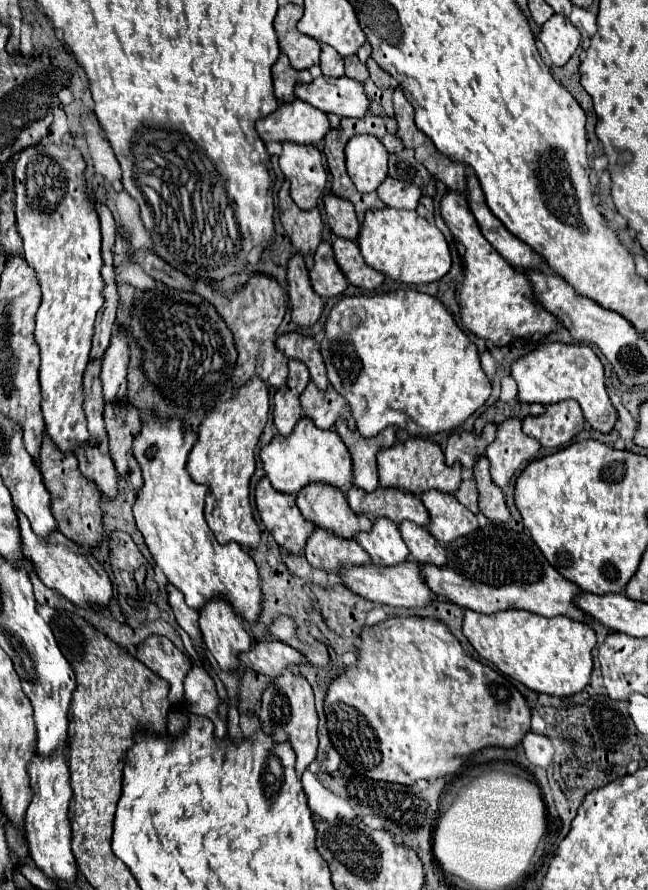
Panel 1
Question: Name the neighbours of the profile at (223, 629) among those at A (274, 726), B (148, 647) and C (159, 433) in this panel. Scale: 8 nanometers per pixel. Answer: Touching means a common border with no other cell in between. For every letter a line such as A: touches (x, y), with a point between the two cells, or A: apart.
A: apart
B: apart
C: touches (228, 601)

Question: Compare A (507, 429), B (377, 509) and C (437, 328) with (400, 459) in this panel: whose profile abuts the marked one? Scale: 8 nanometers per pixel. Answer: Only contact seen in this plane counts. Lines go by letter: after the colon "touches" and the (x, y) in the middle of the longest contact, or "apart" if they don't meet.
A: apart
B: touches (401, 488)
C: touches (420, 436)

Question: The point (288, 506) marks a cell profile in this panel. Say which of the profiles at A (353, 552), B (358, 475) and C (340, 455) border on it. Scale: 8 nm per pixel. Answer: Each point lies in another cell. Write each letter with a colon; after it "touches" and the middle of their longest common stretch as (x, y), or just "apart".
A: touches (306, 540)
B: apart
C: touches (275, 488)

